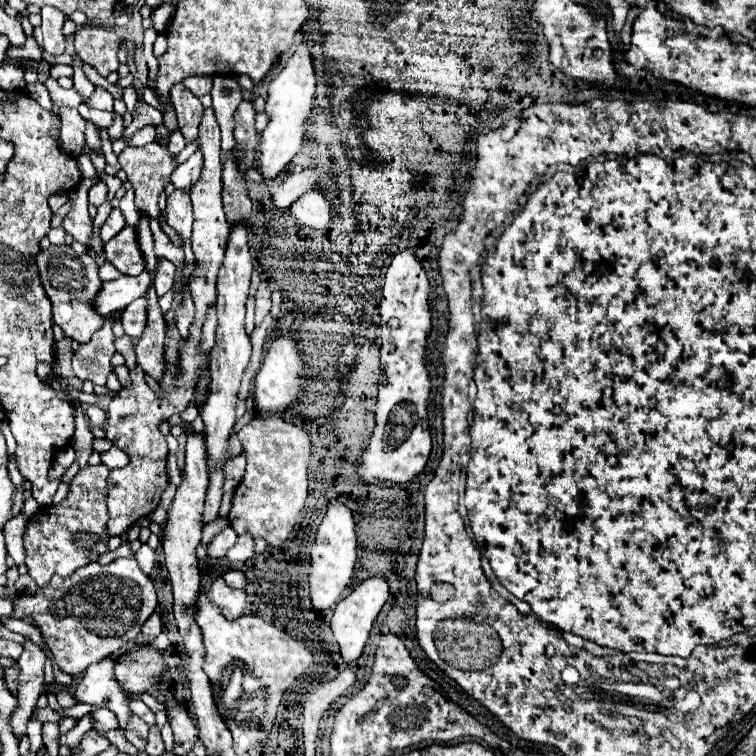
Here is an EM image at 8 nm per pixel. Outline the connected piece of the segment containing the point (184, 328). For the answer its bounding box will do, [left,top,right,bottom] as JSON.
[176,299,194,339]

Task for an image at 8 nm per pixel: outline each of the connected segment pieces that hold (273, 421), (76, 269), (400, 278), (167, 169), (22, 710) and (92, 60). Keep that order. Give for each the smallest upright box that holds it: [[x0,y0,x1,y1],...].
[[228,417,312,547],[36,245,102,343],[358,247,432,483],[118,141,176,219],[12,637,44,735],[74,27,122,75]]

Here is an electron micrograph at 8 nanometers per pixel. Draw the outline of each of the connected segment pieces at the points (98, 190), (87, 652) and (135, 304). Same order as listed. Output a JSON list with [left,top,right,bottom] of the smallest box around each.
[[88,181,108,207],[14,557,156,675],[122,297,148,337]]

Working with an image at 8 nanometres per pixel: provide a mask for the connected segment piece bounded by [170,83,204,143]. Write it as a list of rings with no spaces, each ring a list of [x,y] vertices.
[[[182,83],[172,87],[170,91],[172,105],[176,107],[178,115],[178,127],[186,139],[186,143],[198,139],[198,125],[200,125],[200,115],[202,115],[202,103],[198,101],[196,95],[192,95]]]

